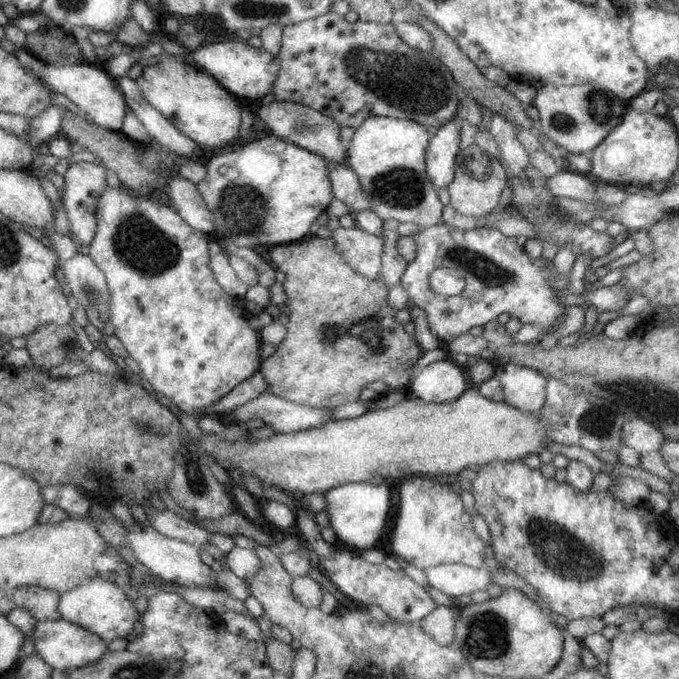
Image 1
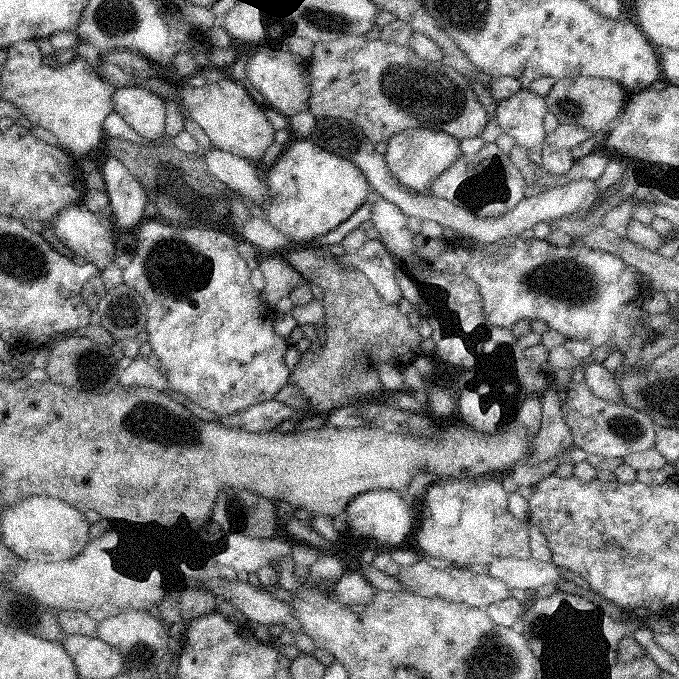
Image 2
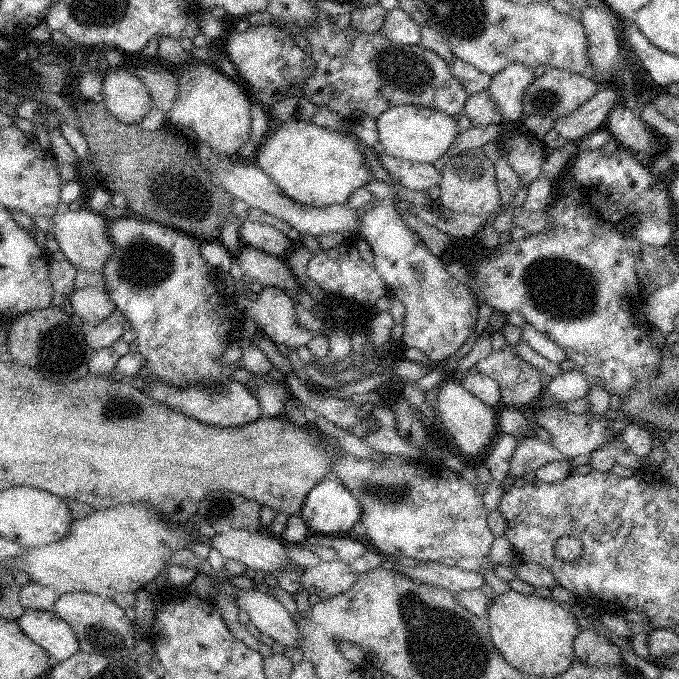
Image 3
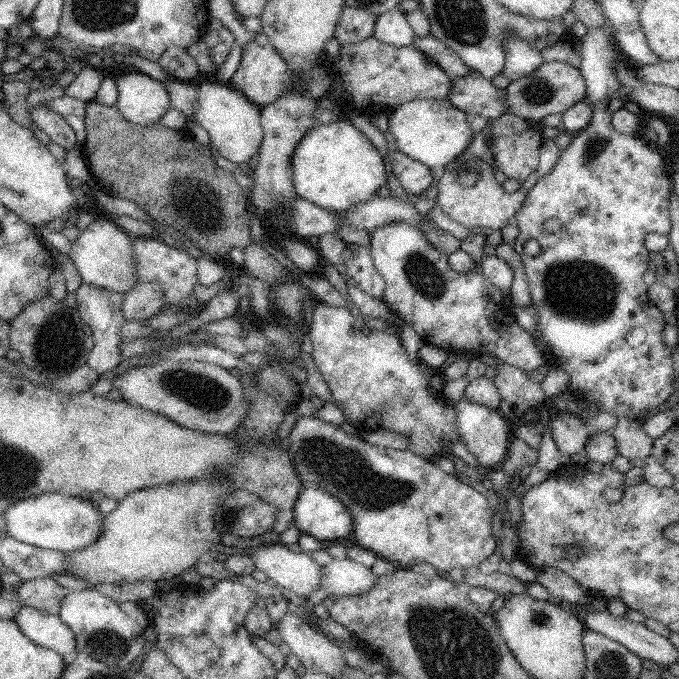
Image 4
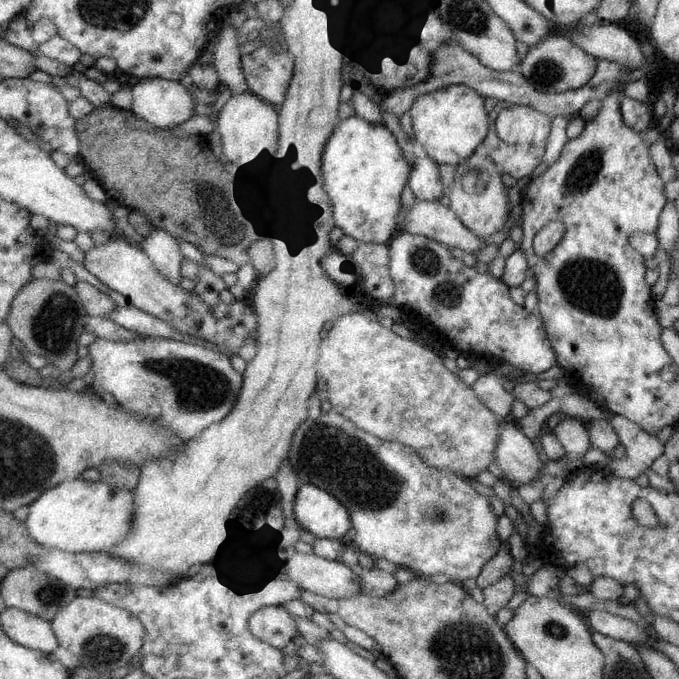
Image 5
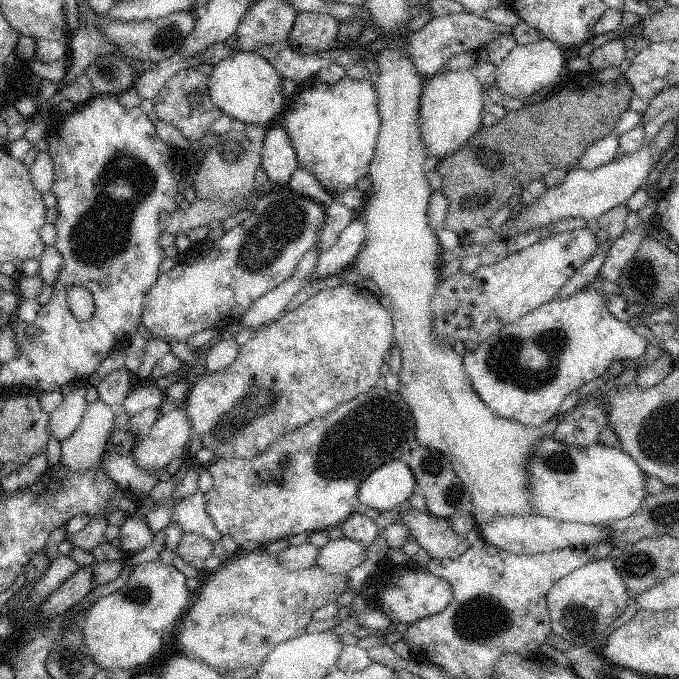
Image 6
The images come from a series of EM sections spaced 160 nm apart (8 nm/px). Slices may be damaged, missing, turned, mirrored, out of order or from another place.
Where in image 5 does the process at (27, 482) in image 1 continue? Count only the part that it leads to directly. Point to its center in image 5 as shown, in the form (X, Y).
(78, 516)

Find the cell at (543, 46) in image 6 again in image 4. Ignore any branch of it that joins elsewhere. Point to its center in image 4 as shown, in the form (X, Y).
(142, 100)

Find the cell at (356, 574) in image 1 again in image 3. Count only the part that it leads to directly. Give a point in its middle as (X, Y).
(454, 579)

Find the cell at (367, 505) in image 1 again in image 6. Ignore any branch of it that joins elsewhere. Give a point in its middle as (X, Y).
(389, 486)

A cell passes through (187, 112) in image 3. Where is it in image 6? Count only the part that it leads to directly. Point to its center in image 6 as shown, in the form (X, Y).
(450, 112)

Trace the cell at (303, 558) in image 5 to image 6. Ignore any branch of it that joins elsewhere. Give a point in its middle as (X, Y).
(339, 557)

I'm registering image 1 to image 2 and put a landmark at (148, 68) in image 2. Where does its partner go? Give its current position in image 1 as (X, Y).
(107, 47)

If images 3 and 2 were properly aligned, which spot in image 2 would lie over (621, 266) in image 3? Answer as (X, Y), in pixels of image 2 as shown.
(650, 263)

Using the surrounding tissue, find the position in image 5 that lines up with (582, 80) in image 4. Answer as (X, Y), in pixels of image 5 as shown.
(595, 69)

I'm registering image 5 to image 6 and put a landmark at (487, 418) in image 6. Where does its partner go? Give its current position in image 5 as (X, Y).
(219, 444)

